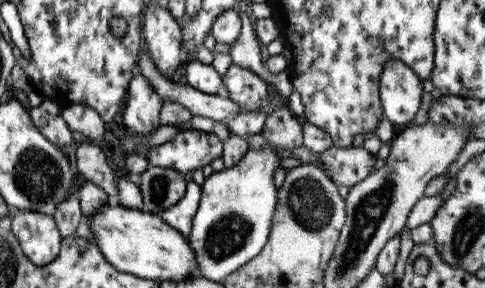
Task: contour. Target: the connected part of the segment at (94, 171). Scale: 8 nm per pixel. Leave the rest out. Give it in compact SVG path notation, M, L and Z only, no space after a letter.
M90 141L78 143L74 153L74 165L80 180L92 180L100 186L111 200L117 195L117 183L112 170L106 164L101 149Z

